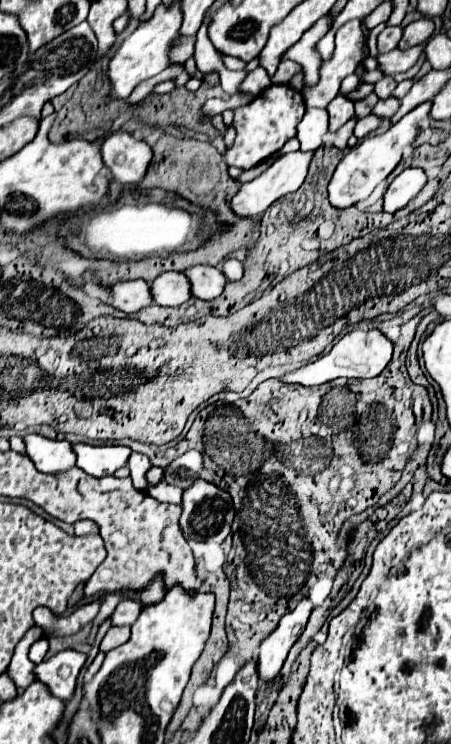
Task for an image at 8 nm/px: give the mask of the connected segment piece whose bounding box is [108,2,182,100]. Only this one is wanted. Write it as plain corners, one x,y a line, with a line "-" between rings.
178,2
166,10
164,4
160,4
160,8
156,10
154,18
150,22
140,24
124,42
122,46
116,50
116,54
112,56
110,64
108,64
108,80
110,80
110,98
112,100
120,100
120,98
128,98
130,92
142,82
148,80
156,74
160,74
166,66
168,66
168,50
172,46
172,42
178,38
178,30
182,24
182,14
178,10

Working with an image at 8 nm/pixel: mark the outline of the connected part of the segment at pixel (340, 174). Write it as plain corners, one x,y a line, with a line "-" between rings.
430,102
420,104
418,108
414,108
412,112
408,112
400,122
396,122
394,126
390,126
390,130
386,134
380,136
366,136
362,138
336,166
334,176
328,184
328,200
334,208
350,208
360,200
366,200
374,188
398,166
400,158
402,158
402,150
404,146
412,144
414,138
418,136
418,128
414,126
418,120
426,118
430,114

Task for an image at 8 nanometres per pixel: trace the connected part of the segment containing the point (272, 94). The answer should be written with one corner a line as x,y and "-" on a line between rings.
278,84
270,86
262,94
258,94
250,104
234,110
234,130
236,130
236,142
234,146
224,154
230,166
250,170
258,166
262,160
274,156
290,138
296,136
296,126
304,116
304,98
302,92
294,90
292,86

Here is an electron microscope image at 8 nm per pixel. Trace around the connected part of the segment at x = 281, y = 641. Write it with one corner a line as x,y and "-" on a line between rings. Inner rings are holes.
304,596
292,612
280,618
276,630
264,638
264,642
260,644
260,656
258,656
260,678
264,678
266,682
272,682
274,676
280,672
292,644
304,632
304,626
308,622
312,608
314,608
312,600

